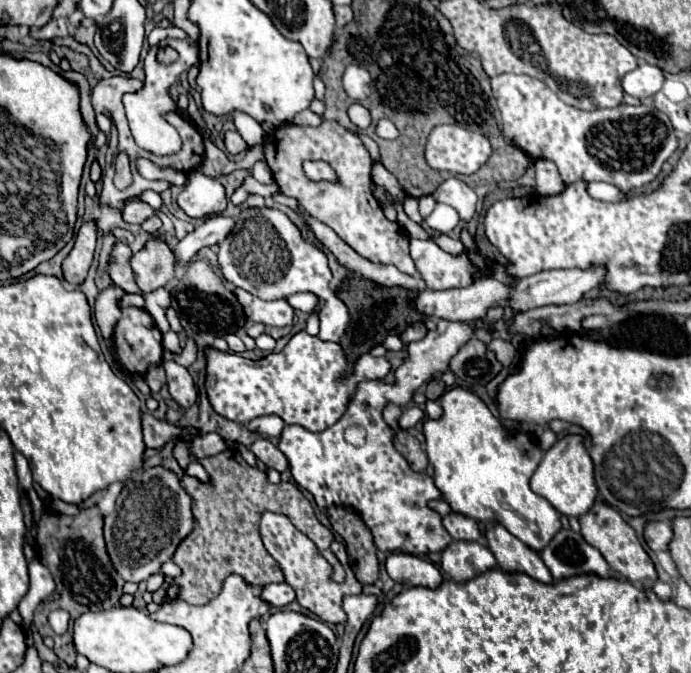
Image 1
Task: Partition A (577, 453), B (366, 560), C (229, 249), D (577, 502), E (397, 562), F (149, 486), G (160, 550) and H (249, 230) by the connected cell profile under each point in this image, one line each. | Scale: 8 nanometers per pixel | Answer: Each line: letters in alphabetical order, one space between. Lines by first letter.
A D
B
C H
E
F G

